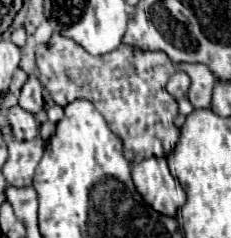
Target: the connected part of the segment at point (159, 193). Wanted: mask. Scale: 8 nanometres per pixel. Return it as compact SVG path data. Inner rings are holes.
M151 157L151 159L143 159L141 163L133 165L133 183L137 187L137 191L141 193L141 197L161 215L175 217L177 209L181 209L185 205L185 191L183 191L181 183L177 181L177 177L171 175L165 157Z

